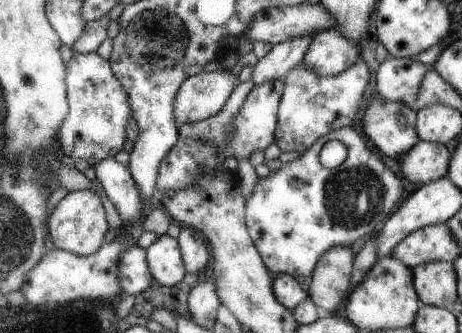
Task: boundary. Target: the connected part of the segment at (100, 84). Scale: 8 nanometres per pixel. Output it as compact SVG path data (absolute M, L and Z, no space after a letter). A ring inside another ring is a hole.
M96 52L73 55L65 66L65 83L68 113L56 131L60 153L66 160L84 160L94 167L106 157L115 157L124 149L126 127L133 116L128 91L112 72L109 61Z

